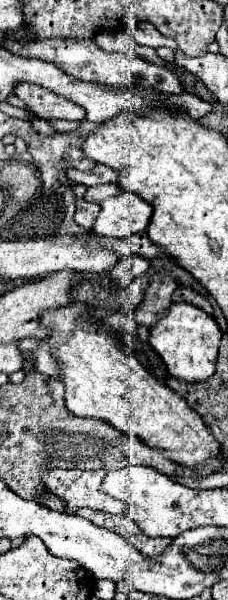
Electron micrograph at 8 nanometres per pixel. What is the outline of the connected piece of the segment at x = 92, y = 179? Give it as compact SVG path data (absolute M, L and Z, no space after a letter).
M97 164L97 168L89 170L89 172L79 172L75 168L69 168L67 170L67 178L73 182L73 184L85 184L85 186L97 186L97 184L117 184L119 178L117 178L117 172L113 168L107 168L103 164Z

